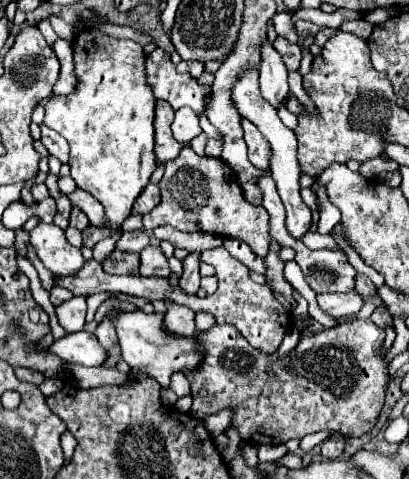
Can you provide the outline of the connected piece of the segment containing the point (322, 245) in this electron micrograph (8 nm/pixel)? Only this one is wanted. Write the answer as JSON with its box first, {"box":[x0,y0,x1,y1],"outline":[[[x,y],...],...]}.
{"box":[303,231,343,251],"outline":[[[309,231],[305,237],[303,237],[303,243],[309,247],[309,249],[333,249],[333,251],[343,251],[335,245],[335,239],[331,239],[331,235],[321,235],[321,233],[313,233]]]}

